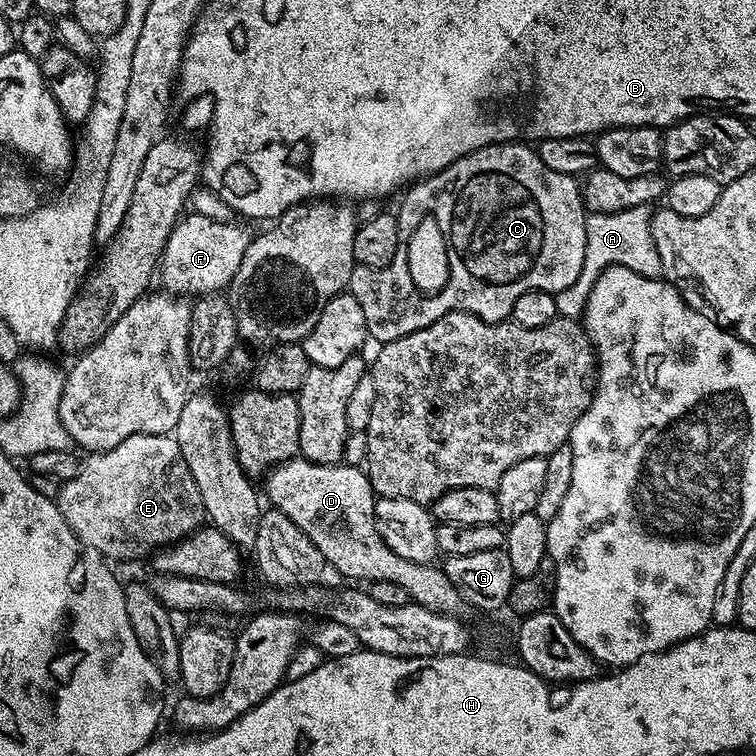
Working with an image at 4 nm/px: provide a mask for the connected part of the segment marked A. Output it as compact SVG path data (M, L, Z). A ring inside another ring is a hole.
M629 210L626 212L594 212L587 217L586 258L582 266L582 274L578 274L572 288L555 293L556 311L561 317L579 317L591 297L592 287L613 266L653 278L661 275L660 259L658 258L658 250L652 241L651 227L640 228L636 216L635 211Z

